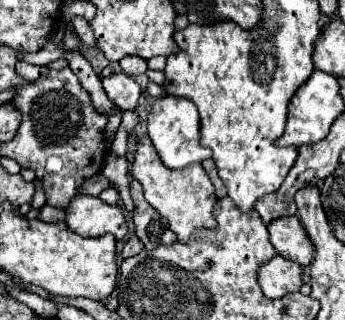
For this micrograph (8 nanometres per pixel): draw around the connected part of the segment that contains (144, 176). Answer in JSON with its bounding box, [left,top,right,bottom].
[131,138,217,242]

